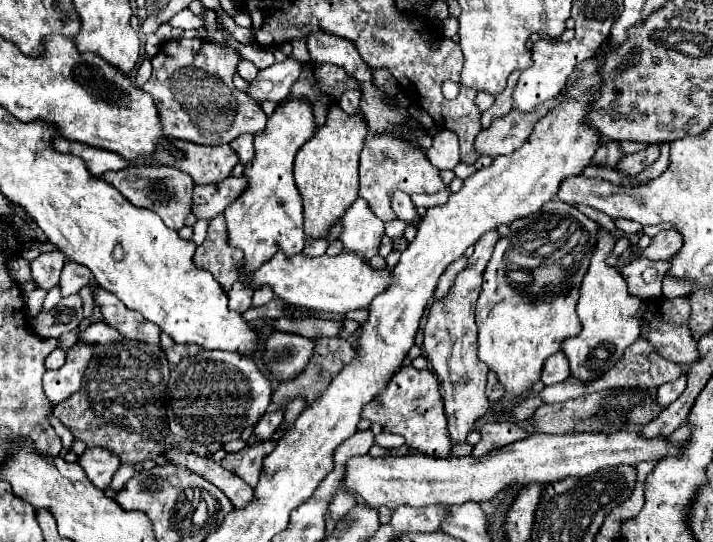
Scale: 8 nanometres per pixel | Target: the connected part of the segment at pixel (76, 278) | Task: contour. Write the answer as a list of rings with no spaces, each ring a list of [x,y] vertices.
[[[67,262],[63,272],[61,272],[61,282],[59,282],[59,290],[61,296],[71,296],[77,294],[83,286],[89,286],[91,282],[91,272],[87,272],[85,266],[75,264],[75,262]]]

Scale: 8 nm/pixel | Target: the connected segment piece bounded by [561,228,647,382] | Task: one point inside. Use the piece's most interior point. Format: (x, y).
(612, 319)

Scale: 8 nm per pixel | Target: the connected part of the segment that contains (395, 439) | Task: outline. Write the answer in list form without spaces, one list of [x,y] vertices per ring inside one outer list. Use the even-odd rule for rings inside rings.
[[[383,432],[383,434],[375,436],[375,444],[383,446],[383,448],[399,448],[399,446],[403,446],[403,444],[405,444],[405,440],[403,440],[403,436]]]

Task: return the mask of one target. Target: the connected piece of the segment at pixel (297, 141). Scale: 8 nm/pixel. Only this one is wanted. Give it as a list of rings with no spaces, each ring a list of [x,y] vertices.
[[[289,100],[281,108],[277,106],[275,114],[267,120],[267,128],[263,134],[255,136],[255,158],[251,164],[245,166],[245,176],[249,180],[247,190],[225,210],[227,228],[229,228],[229,242],[235,248],[245,252],[245,270],[253,272],[263,262],[267,262],[275,252],[283,250],[287,256],[299,254],[305,246],[305,232],[303,232],[303,212],[301,212],[301,196],[293,180],[293,160],[297,150],[315,134],[315,120],[311,116],[311,104],[305,100]]]

